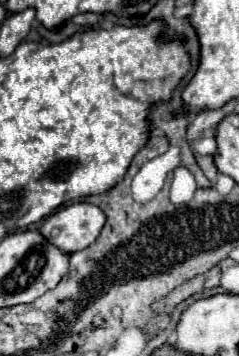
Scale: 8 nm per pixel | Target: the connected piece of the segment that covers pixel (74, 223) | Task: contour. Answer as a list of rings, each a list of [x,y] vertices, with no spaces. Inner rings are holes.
[[[76,202],[50,214],[44,220],[40,234],[64,254],[72,254],[88,248],[100,234],[104,222],[106,216],[98,206]]]

